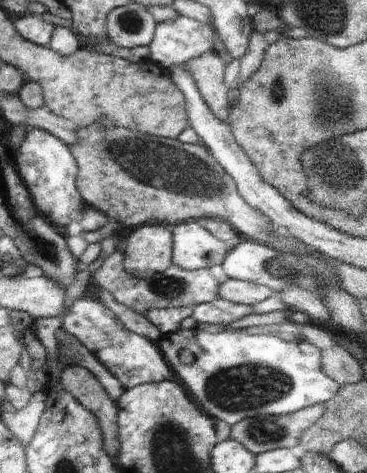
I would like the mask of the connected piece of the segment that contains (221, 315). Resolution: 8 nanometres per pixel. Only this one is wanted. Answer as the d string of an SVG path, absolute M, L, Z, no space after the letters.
M220 297L213 302L193 306L192 309L191 317L197 323L224 323L224 325L227 325L254 314L252 306L228 301Z

